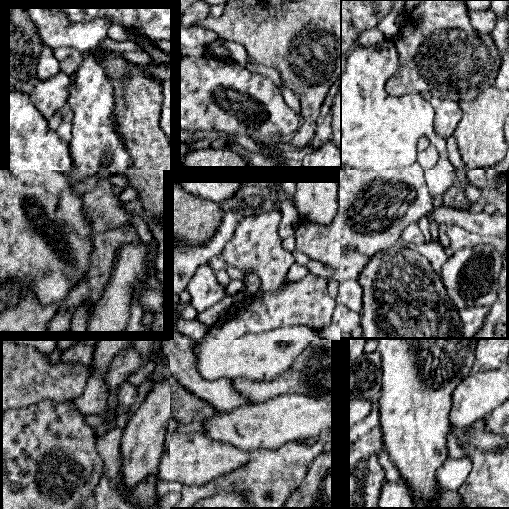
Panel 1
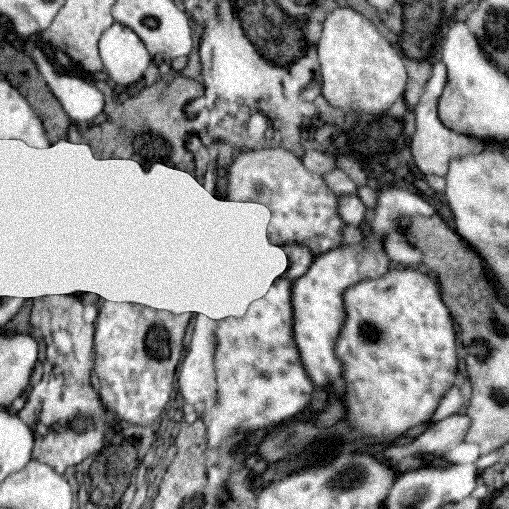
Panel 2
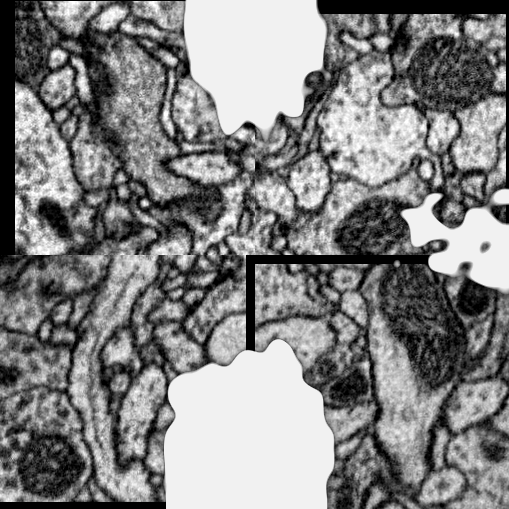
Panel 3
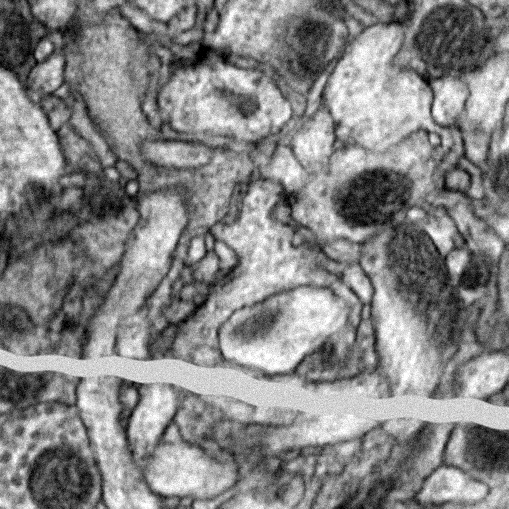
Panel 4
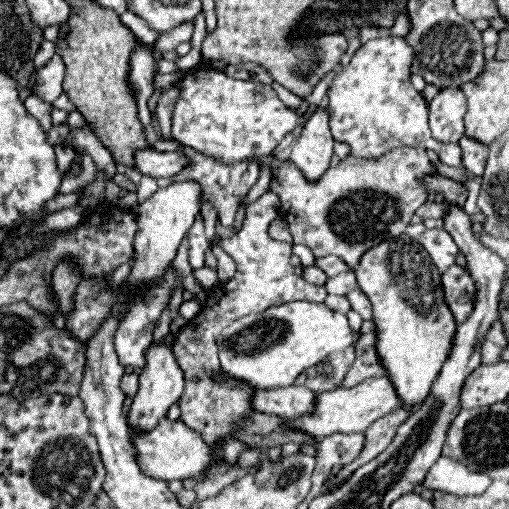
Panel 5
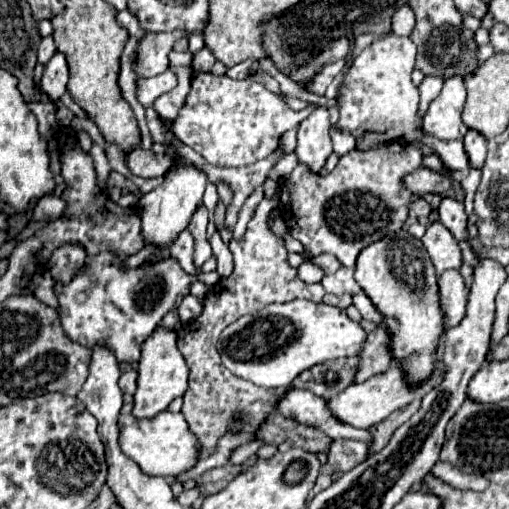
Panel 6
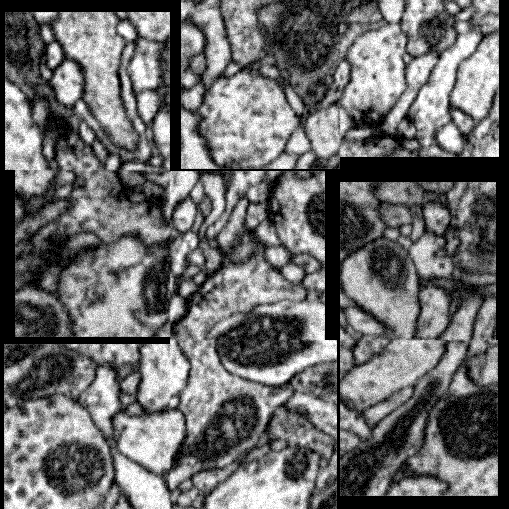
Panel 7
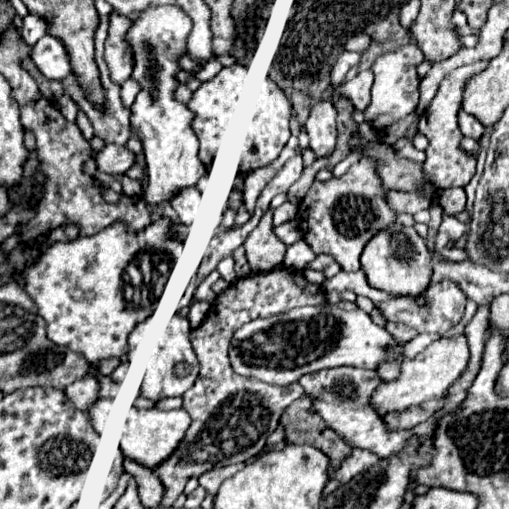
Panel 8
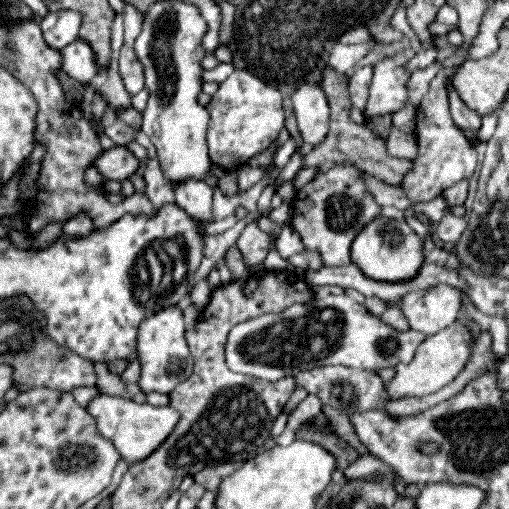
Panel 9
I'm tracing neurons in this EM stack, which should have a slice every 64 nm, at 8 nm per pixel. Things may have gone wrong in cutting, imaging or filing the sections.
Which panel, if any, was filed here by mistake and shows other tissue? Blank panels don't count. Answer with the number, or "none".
2

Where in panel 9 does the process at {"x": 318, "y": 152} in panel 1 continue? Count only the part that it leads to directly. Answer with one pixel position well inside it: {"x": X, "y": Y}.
{"x": 312, "y": 111}

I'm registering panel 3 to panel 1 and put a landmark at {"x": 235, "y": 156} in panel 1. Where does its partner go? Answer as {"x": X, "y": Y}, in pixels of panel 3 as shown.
{"x": 239, "y": 161}

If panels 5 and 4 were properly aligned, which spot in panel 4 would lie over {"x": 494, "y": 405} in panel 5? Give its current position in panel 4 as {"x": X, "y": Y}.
{"x": 495, "y": 394}

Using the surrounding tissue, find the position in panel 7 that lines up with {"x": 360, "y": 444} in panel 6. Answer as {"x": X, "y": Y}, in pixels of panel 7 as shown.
{"x": 349, "y": 430}

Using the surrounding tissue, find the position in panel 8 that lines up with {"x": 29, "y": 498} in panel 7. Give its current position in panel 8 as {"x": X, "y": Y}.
{"x": 16, "y": 491}

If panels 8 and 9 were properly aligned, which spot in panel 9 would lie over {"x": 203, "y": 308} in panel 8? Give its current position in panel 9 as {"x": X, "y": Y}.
{"x": 196, "y": 305}

